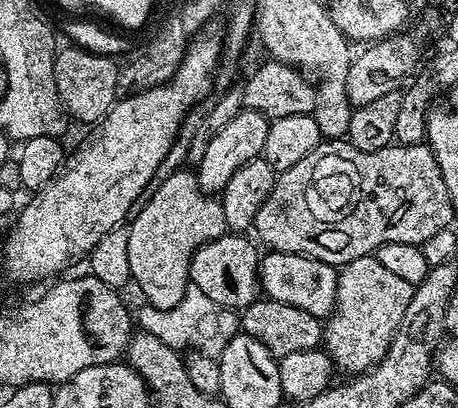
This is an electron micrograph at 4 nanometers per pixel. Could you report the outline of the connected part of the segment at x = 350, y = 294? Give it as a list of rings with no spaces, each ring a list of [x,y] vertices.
[[[376,255],[355,258],[337,274],[337,297],[323,324],[323,348],[345,374],[369,371],[387,354],[399,322],[411,302],[414,285],[383,267]]]

